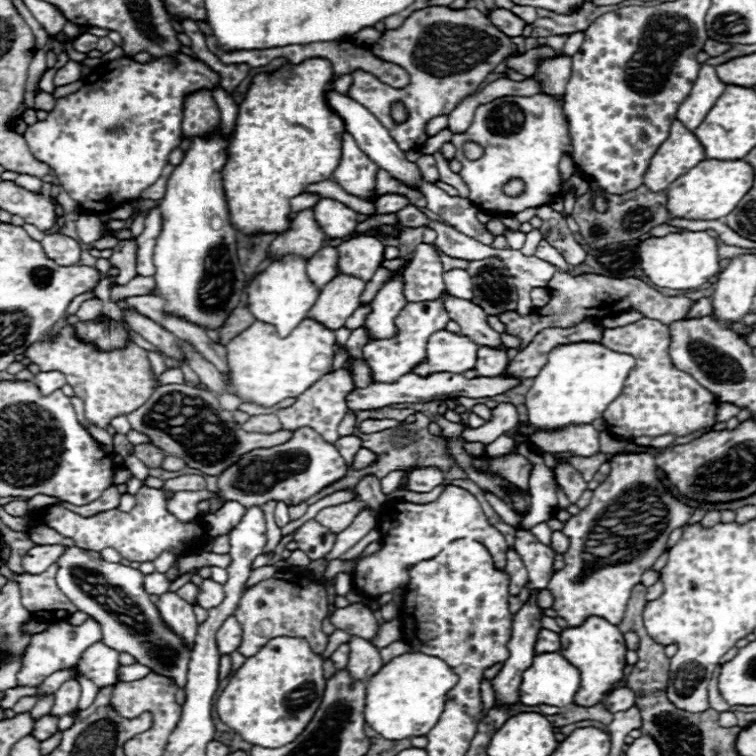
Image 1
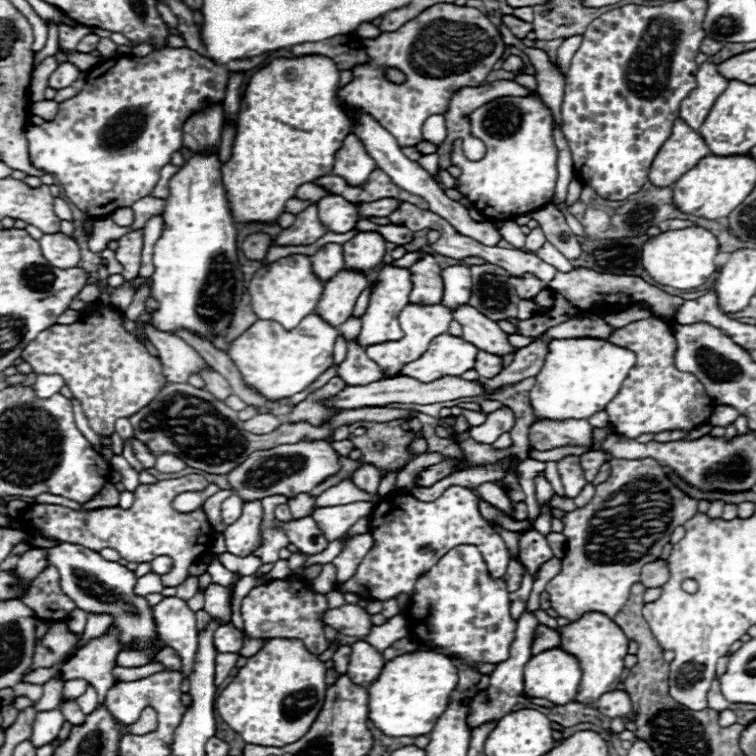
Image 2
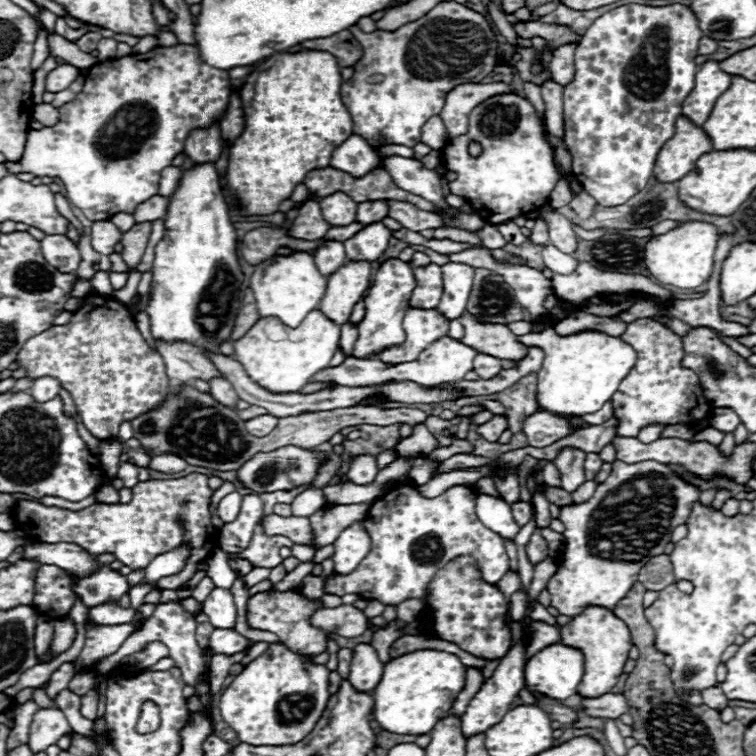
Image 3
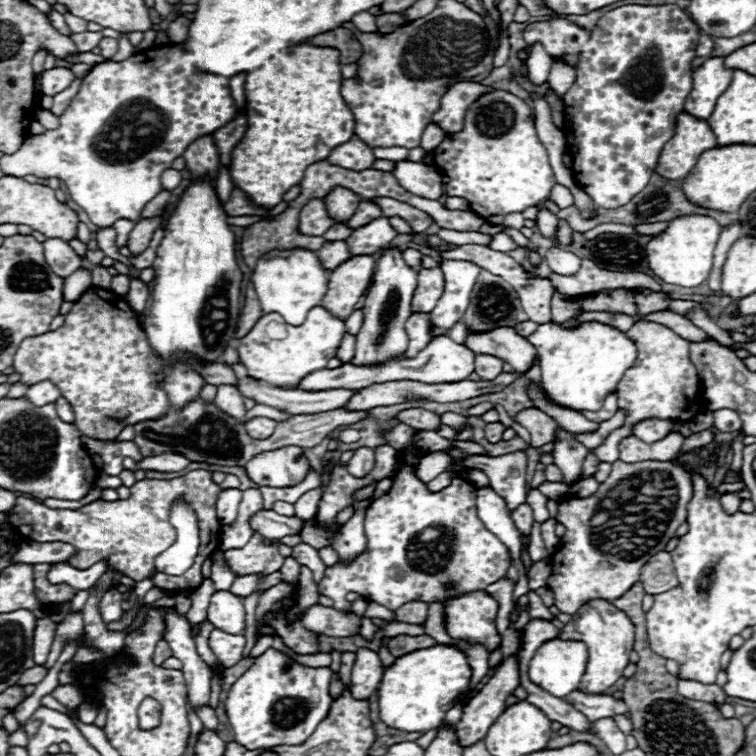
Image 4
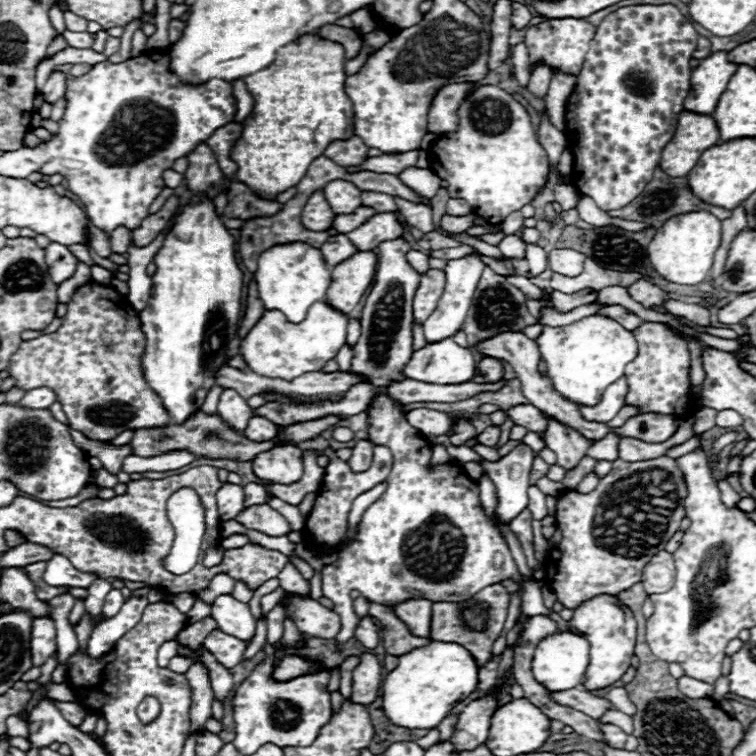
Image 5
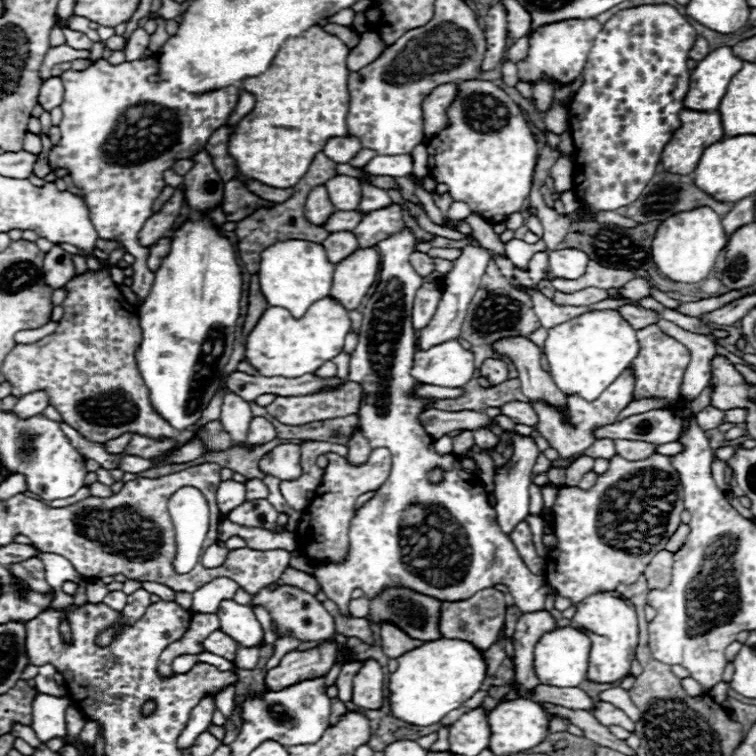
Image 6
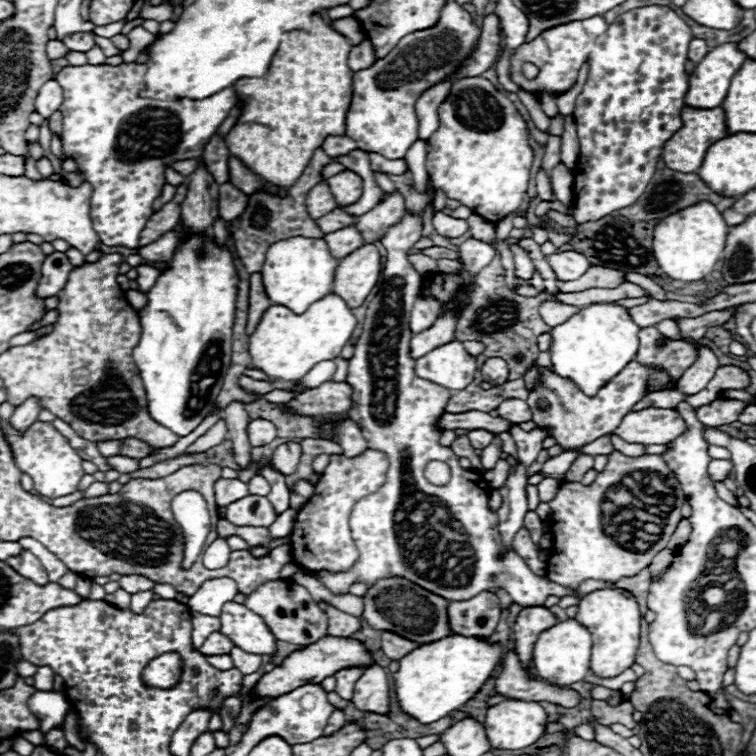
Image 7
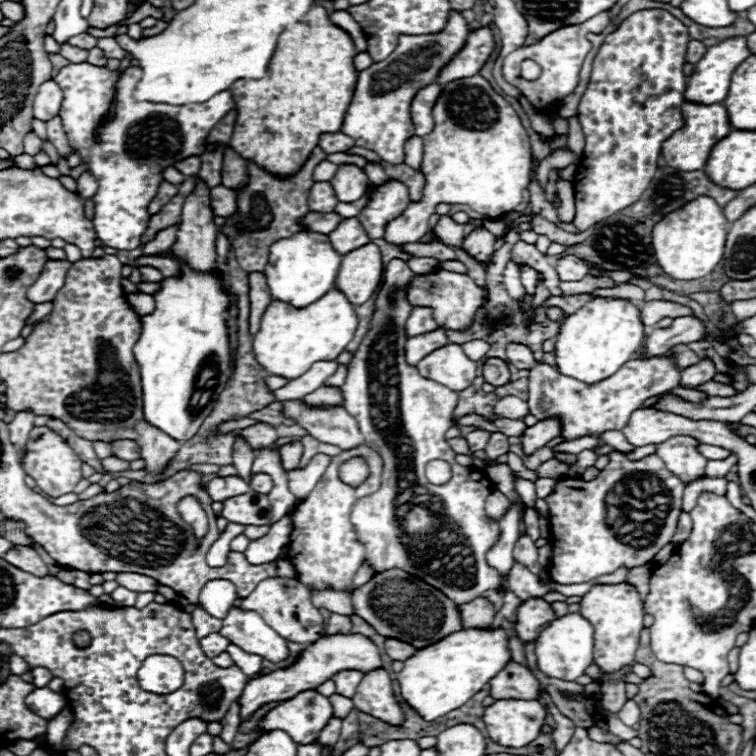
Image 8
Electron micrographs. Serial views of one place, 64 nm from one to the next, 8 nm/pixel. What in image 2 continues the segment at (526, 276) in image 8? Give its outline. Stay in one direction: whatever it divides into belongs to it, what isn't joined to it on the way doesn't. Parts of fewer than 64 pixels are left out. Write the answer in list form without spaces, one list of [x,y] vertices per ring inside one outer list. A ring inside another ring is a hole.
[[[364,114],[362,120],[360,120],[360,126],[354,130],[354,134],[364,142],[364,148],[368,150],[368,154],[372,154],[372,158],[374,158],[376,164],[378,164],[378,168],[384,170],[384,172],[392,178],[392,182],[394,182],[396,186],[400,186],[402,190],[412,192],[412,194],[416,194],[416,196],[422,196],[422,198],[430,204],[430,212],[434,212],[434,214],[442,216],[444,220],[448,220],[460,234],[470,236],[470,238],[474,238],[476,242],[482,242],[484,246],[496,246],[496,244],[502,240],[500,234],[498,234],[498,228],[496,228],[494,224],[490,224],[490,222],[474,222],[474,220],[468,216],[466,206],[462,206],[460,202],[450,200],[450,198],[444,194],[442,184],[440,184],[434,176],[430,176],[418,162],[408,160],[408,158],[402,154],[402,150],[400,150],[400,146],[396,144],[396,140],[394,140],[382,126],[378,126],[378,122],[376,122],[374,118],[368,118],[368,116]]]

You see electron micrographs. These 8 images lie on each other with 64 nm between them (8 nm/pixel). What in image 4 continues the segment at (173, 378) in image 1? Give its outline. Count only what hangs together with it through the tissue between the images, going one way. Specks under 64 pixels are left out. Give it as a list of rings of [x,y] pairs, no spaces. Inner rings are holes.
[[[206,364],[206,366],[200,366],[198,370],[200,370],[200,374],[204,374],[204,380],[214,386],[220,386],[220,384],[236,386],[236,382],[238,382],[234,370],[224,364]]]

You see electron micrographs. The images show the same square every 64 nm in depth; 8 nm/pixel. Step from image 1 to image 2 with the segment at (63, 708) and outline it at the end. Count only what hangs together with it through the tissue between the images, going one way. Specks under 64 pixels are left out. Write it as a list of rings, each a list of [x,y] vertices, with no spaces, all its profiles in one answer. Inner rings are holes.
[[[84,678],[68,680],[68,682],[64,684],[62,696],[64,696],[64,698],[78,698],[78,696],[82,696],[82,694],[86,692],[86,688],[88,688],[88,682],[86,682]]]

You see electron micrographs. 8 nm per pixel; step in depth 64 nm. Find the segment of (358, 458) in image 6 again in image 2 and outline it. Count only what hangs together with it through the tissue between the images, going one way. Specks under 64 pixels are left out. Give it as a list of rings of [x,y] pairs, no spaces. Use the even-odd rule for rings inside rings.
[[[362,464],[362,466],[352,474],[352,482],[354,482],[358,488],[370,492],[370,494],[376,494],[378,484],[380,484],[380,472],[378,472],[378,468],[374,468],[372,464]]]

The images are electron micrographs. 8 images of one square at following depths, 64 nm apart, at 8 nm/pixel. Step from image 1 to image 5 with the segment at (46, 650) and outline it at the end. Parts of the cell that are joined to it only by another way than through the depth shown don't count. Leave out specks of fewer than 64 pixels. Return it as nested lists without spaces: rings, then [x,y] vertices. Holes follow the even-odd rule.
[[[110,590],[110,592],[108,592],[108,598],[104,600],[104,614],[106,614],[108,618],[116,616],[116,614],[120,612],[124,600],[126,600],[126,598],[124,598],[124,594],[122,594],[120,590]]]

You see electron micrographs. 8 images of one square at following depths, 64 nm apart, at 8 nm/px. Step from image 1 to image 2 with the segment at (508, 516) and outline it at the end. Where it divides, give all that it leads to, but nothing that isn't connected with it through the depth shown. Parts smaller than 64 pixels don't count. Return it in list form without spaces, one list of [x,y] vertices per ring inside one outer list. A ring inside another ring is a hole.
[[[484,482],[476,488],[478,496],[488,500],[488,502],[494,502],[494,506],[500,506],[500,510],[504,510],[508,516],[512,516],[512,504],[508,500],[508,496],[502,492],[500,486],[496,486],[494,482]]]

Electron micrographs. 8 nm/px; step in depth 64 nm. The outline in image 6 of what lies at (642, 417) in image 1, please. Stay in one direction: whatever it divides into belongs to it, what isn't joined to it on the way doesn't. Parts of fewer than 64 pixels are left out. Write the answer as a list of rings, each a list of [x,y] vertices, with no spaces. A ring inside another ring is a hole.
[[[656,324],[646,326],[636,332],[640,338],[640,354],[632,360],[632,368],[636,374],[636,398],[666,398],[674,404],[682,400],[680,396],[680,386],[682,386],[682,376],[690,364],[690,352],[684,344],[678,340],[666,336]],[[600,438],[600,440],[596,440],[588,450],[584,451],[584,455],[586,456],[606,458],[606,460],[610,460],[614,454],[616,454],[616,450],[614,450],[614,440],[610,440],[610,438]]]

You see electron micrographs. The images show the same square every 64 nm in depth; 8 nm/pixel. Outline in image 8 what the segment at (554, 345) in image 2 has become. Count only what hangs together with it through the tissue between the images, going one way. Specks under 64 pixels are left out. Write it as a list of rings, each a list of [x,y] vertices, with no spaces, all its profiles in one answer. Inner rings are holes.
[[[594,298],[578,312],[570,314],[556,336],[556,370],[580,382],[600,382],[612,376],[630,356],[640,348],[644,338],[644,324],[640,310],[630,300],[622,298]]]

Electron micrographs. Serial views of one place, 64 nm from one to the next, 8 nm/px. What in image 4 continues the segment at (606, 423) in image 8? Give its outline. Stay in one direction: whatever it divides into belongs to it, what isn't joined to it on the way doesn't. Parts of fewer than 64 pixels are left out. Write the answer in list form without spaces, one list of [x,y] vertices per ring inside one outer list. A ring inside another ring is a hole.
[[[612,390],[606,398],[604,398],[604,404],[600,410],[596,412],[590,412],[590,410],[584,410],[583,415],[590,421],[600,423],[608,418],[612,418],[618,410],[618,390]],[[562,428],[556,432],[556,436],[554,436],[554,464],[562,470],[564,482],[576,480],[586,454],[588,454],[588,448],[584,444],[580,444],[572,432],[562,430]]]

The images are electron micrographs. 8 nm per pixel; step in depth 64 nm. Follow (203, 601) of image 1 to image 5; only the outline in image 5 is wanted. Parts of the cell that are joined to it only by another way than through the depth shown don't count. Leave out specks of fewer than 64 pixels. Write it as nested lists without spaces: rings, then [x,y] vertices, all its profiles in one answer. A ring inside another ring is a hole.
[[[218,596],[212,606],[212,618],[218,624],[218,630],[250,642],[256,632],[256,618],[252,616],[248,604],[238,602],[232,596]]]

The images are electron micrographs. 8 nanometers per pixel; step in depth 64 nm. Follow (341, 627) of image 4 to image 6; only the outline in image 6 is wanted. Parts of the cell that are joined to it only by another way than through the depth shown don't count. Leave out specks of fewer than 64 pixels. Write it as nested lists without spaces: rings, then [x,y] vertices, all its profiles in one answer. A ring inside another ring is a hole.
[[[276,586],[276,588],[264,588],[258,594],[252,596],[250,606],[262,606],[268,610],[272,622],[278,626],[278,636],[292,634],[300,642],[316,642],[316,640],[328,640],[334,636],[334,620],[332,616],[324,610],[324,606],[316,600],[316,596],[298,590],[294,586]]]

